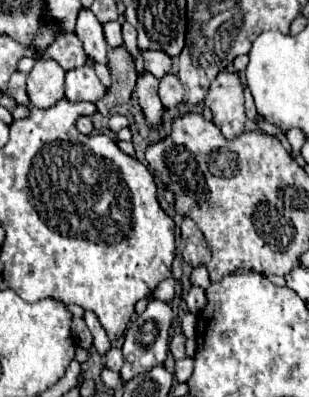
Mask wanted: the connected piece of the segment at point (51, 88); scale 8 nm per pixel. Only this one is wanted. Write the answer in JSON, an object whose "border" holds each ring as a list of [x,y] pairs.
{"border":[[[36,60],[28,76],[28,94],[34,106],[46,108],[64,96],[64,74],[54,60]]]}

